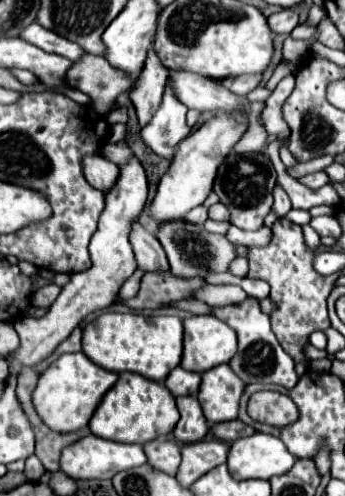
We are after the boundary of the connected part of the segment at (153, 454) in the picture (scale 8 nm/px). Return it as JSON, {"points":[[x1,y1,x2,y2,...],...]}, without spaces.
{"points":[[161,437,153,439,143,445,143,451,147,455,147,463,167,475,175,475,181,463,181,445,173,439]]}

